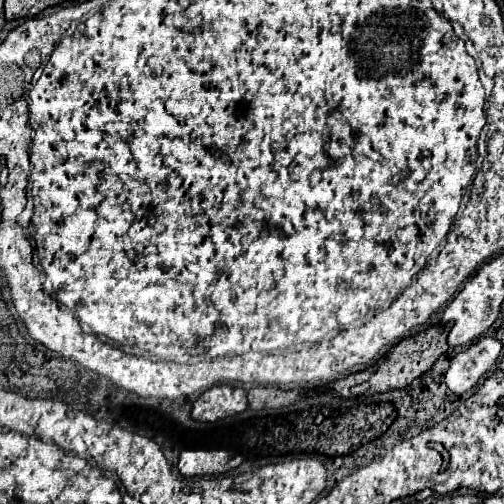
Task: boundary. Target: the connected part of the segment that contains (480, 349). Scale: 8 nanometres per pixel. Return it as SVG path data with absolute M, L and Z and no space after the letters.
M480 338L468 350L452 358L450 368L444 376L446 386L458 396L466 394L482 380L486 372L490 372L496 366L500 350L502 344L496 338Z

